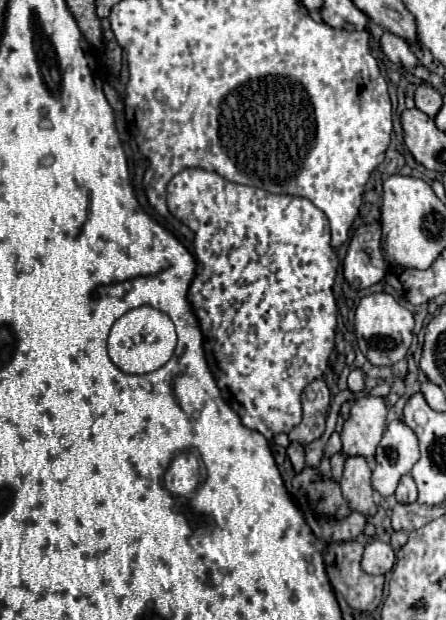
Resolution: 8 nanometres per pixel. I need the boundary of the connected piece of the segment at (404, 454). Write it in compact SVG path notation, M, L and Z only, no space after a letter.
M392 421L376 449L376 469L372 473L374 489L382 497L392 495L400 477L414 467L418 457L418 437L414 437L414 431L402 421Z

